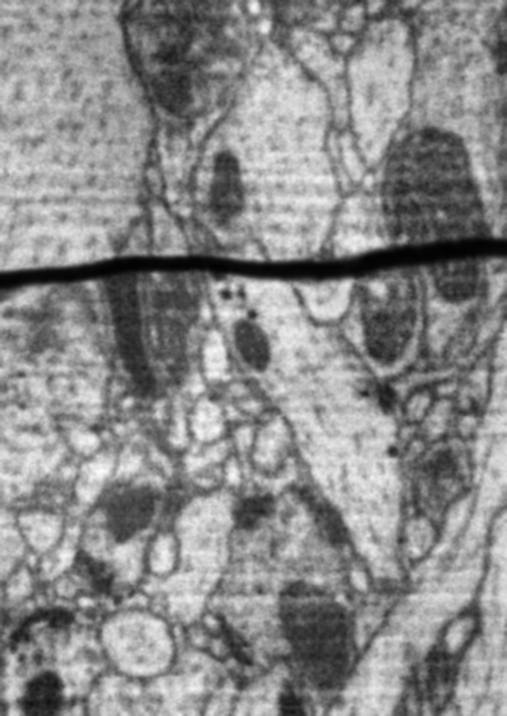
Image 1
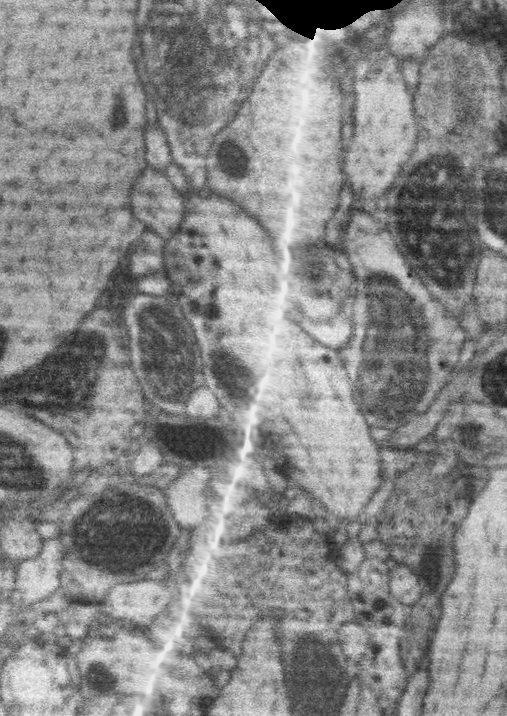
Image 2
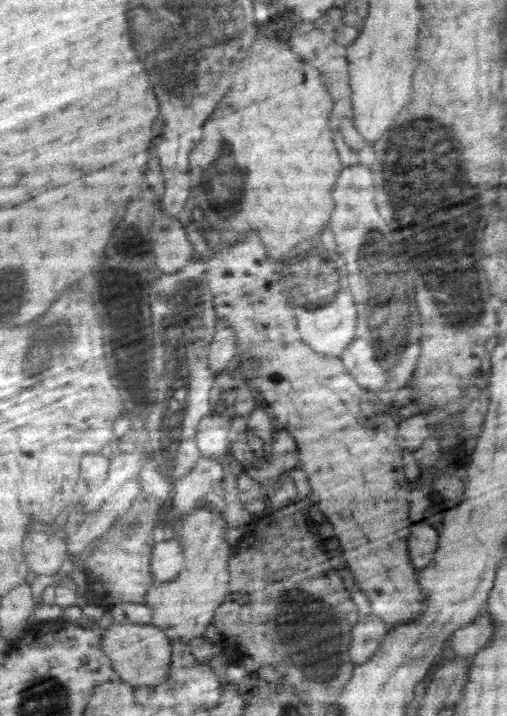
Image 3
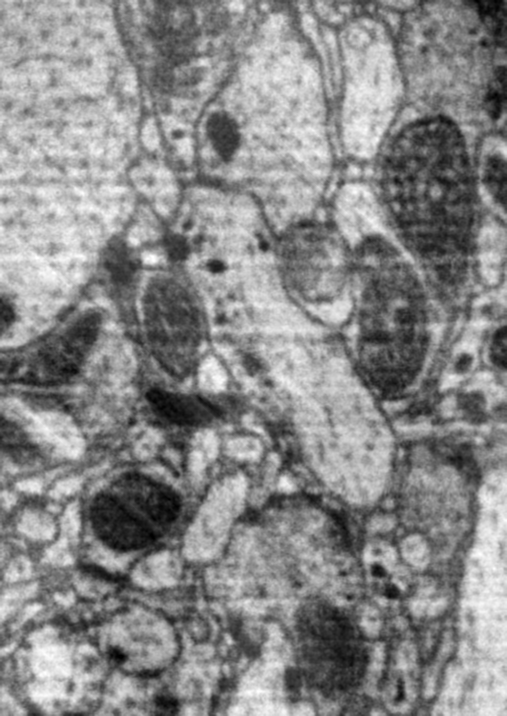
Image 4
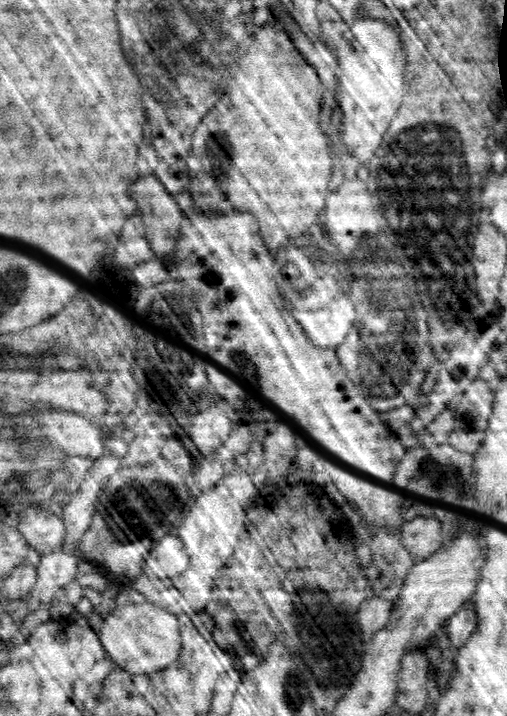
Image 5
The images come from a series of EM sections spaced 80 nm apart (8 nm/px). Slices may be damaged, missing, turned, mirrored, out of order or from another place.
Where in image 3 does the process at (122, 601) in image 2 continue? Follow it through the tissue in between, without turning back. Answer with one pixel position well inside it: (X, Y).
(167, 559)

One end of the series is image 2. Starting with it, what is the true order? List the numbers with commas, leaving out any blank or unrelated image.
2, 4, 5, 1, 3

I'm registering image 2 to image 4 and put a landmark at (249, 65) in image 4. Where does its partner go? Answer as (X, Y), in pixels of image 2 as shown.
(261, 101)

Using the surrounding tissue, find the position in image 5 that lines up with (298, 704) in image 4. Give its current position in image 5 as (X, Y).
(300, 701)

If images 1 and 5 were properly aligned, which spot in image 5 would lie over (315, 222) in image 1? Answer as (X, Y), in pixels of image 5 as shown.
(309, 205)

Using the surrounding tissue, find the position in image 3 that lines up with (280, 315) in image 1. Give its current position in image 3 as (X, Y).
(283, 337)

